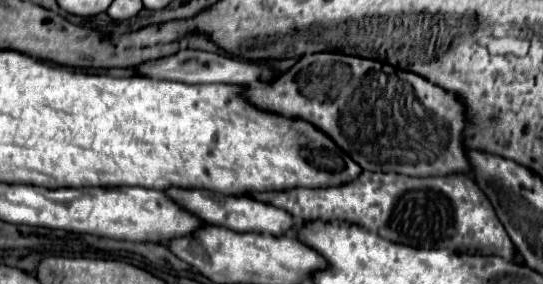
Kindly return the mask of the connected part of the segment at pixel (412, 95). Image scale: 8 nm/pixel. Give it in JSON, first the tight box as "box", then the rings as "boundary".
{"box":[247,54,469,176],"boundary":[[[305,54],[293,68],[283,72],[271,84],[247,86],[251,104],[271,108],[285,116],[299,116],[327,132],[363,170],[371,172],[397,172],[407,176],[443,176],[453,172],[469,172],[469,160],[463,148],[463,130],[467,128],[463,104],[443,88],[429,80],[381,64],[377,60],[345,56],[345,54]]]}

